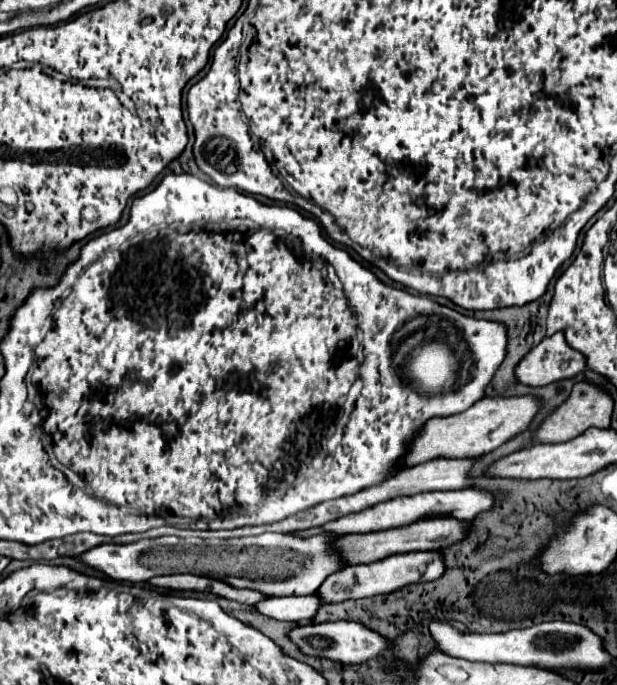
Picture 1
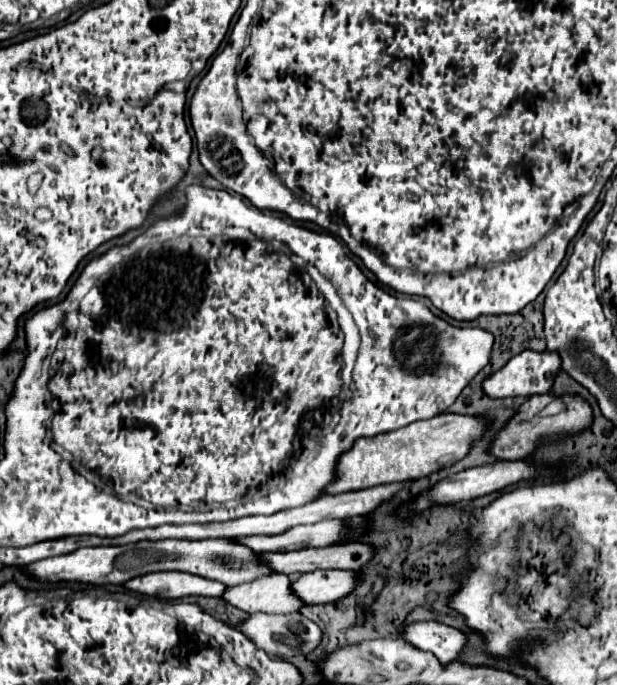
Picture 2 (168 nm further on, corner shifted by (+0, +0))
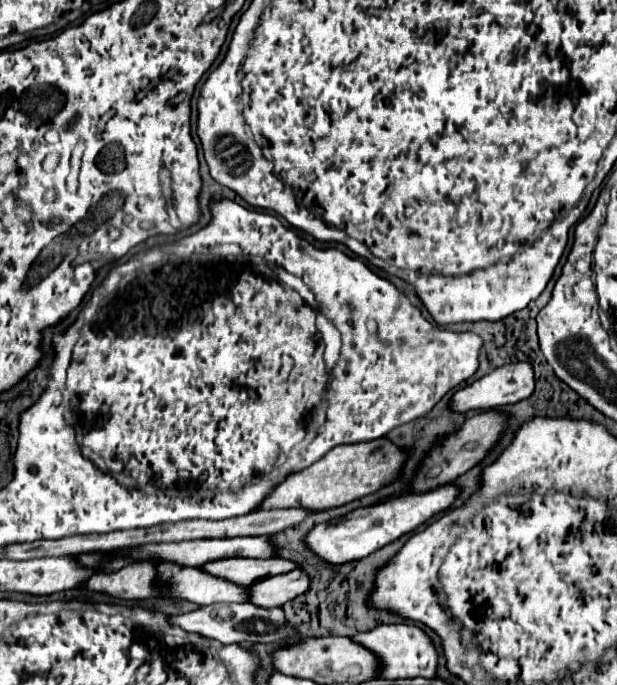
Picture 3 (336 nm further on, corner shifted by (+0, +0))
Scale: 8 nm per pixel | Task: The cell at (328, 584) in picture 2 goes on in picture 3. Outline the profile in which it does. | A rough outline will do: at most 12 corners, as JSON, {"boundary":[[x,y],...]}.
{"boundary":[[299,568],[251,584],[251,602],[283,606],[307,592],[311,578]]}

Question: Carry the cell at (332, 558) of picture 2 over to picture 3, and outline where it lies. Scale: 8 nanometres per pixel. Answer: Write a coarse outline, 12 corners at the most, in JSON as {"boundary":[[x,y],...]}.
{"boundary":[[223,558],[203,570],[251,586],[255,580],[291,572],[285,558]]}

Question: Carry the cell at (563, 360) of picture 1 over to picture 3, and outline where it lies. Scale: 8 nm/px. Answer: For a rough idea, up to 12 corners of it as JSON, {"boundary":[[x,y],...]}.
{"boundary":[[529,362],[505,364],[453,396],[457,412],[491,410],[535,392]]}

